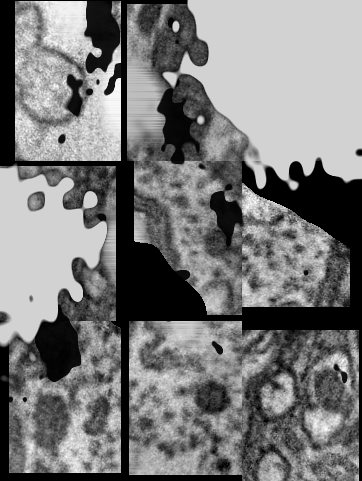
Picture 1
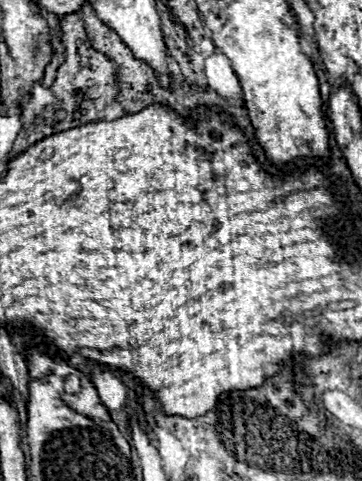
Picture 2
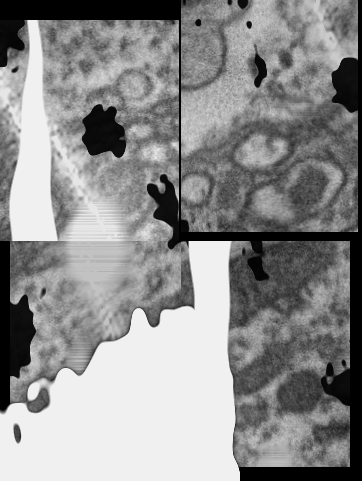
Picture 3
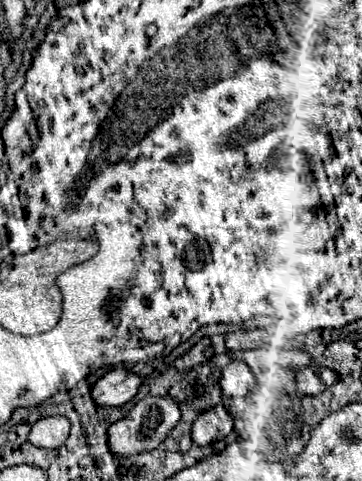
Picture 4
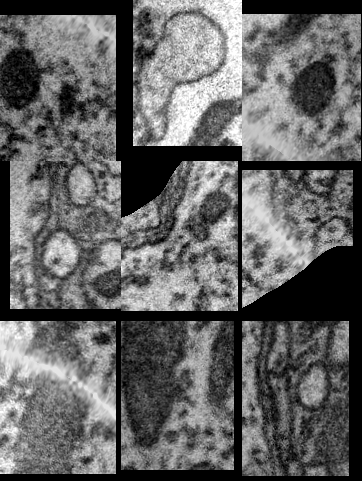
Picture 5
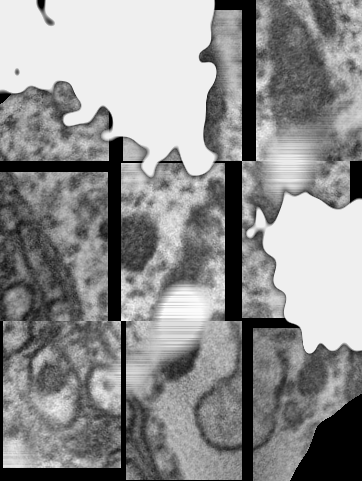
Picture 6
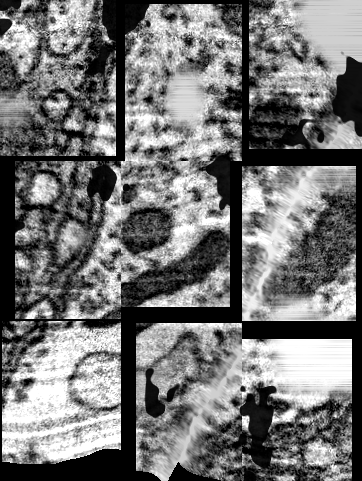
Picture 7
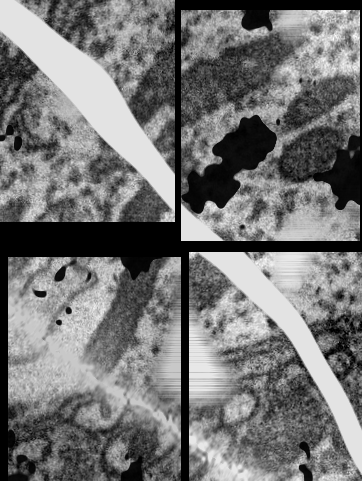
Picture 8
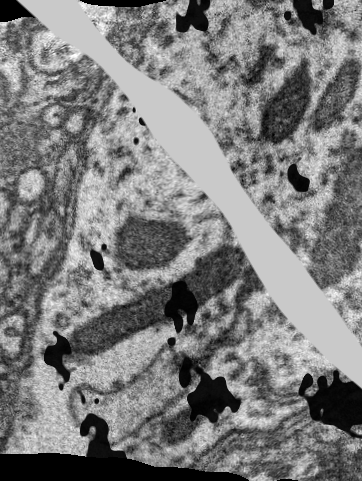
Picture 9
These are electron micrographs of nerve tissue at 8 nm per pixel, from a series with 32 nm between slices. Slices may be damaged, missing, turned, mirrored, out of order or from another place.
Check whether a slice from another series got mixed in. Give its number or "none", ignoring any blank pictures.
2

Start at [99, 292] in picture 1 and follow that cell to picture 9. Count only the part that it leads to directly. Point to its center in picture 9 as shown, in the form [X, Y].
[30, 184]

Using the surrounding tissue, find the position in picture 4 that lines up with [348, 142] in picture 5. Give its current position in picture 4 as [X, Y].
[248, 268]

